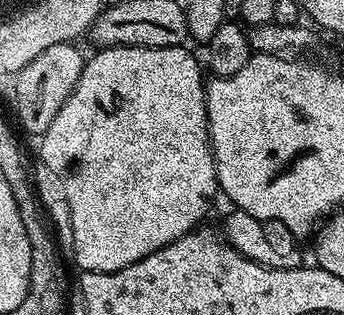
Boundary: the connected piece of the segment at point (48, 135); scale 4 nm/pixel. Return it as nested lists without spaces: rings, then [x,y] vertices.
[[[181,45],[178,47],[106,47],[97,50],[96,56],[89,58],[85,62],[82,69],[82,77],[78,77],[78,85],[74,85],[74,93],[70,93],[70,97],[66,101],[66,105],[62,105],[62,109],[58,109],[58,117],[54,117],[54,121],[50,121],[50,129],[46,129],[43,135],[39,136],[40,143],[40,159],[52,171],[60,171],[63,167],[76,167],[68,175],[68,180],[64,183],[64,199],[68,202],[68,223],[72,226],[72,255],[76,258],[77,268],[80,271],[101,271],[102,273],[110,273],[118,269],[126,269],[126,265],[134,265],[134,261],[142,261],[142,257],[146,257],[150,253],[154,253],[158,249],[162,249],[166,245],[170,245],[176,239],[187,235],[189,231],[197,226],[196,223],[208,211],[208,206],[212,203],[212,198],[218,195],[218,184],[216,181],[216,162],[212,156],[212,140],[208,138],[208,110],[206,109],[206,97],[204,89],[206,86],[206,75],[202,70],[202,63],[195,59],[190,52],[187,51],[187,46]]]

